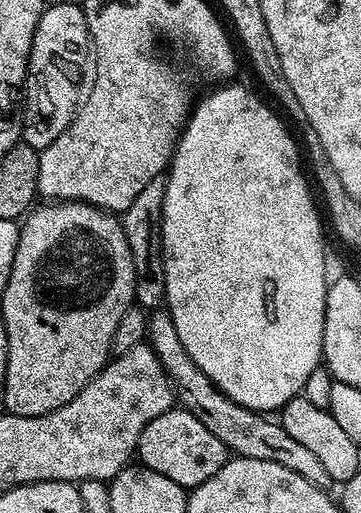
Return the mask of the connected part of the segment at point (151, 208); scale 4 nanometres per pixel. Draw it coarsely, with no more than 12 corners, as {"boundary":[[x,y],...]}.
{"boundary":[[165,179],[121,213],[136,270],[134,303],[166,302],[160,223]]}

